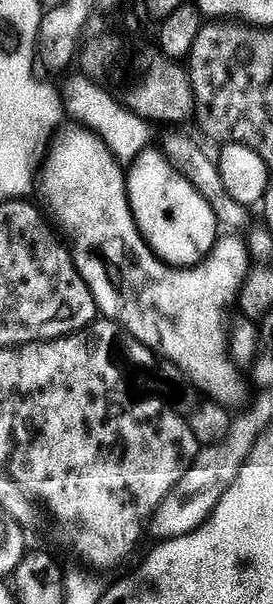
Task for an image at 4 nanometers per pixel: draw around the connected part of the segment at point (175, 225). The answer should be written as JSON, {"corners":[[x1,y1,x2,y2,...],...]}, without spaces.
{"corners":[[155,148,144,150,130,163,126,180,127,201,131,203,135,225,147,245,169,266,190,268,199,265,215,247,221,234,221,223,197,187]]}

